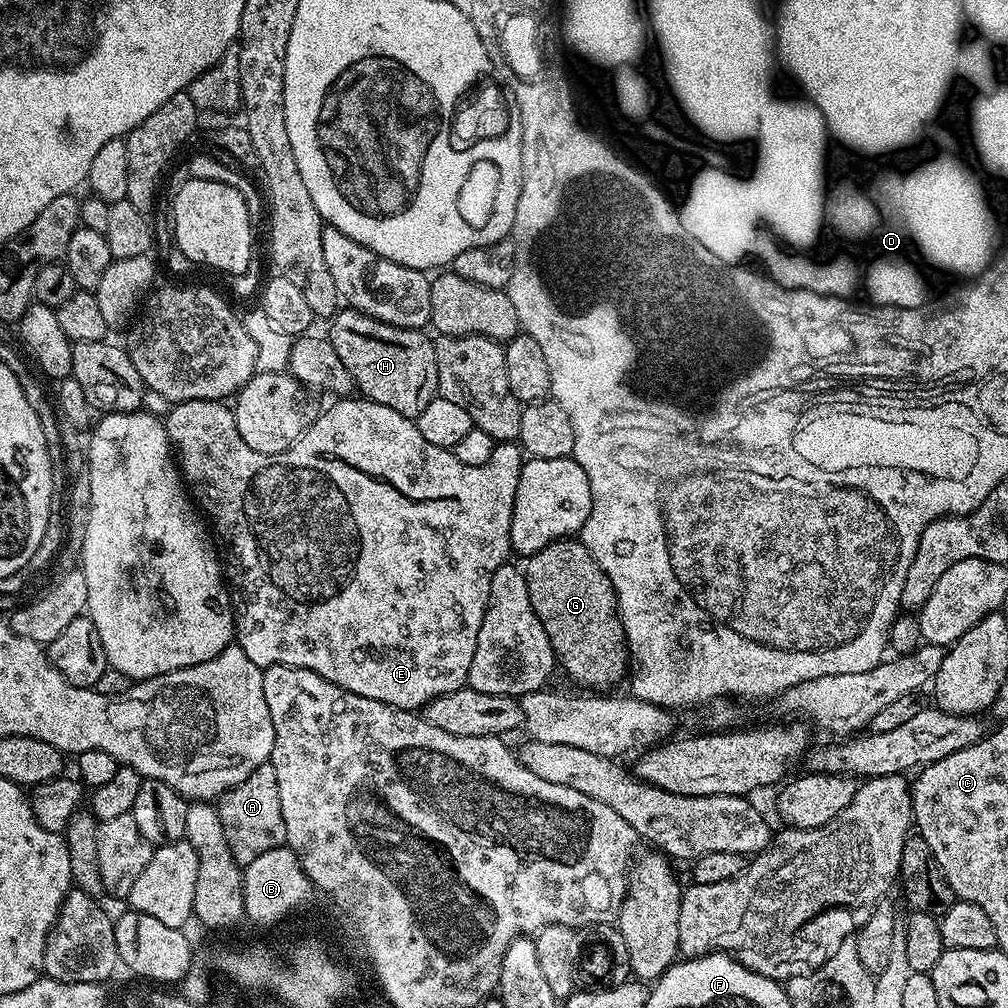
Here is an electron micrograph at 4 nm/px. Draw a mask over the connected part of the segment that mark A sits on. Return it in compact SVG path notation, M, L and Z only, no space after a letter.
M271 762L258 766L245 780L218 798L222 830L226 830L232 857L247 866L271 848L279 848L288 839L286 822L282 818L282 801L278 798L278 773Z

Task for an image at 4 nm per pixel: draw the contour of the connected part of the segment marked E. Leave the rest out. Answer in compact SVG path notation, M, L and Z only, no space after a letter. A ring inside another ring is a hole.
M367 398L352 399L337 399L332 402L336 404L330 405L325 412L323 409L300 438L284 452L262 454L258 450L250 450L250 446L242 442L242 434L238 434L235 411L220 400L173 403L166 417L168 441L172 443L182 479L193 501L209 521L213 520L210 528L222 549L222 568L227 583L234 589L230 596L234 605L234 640L246 658L262 670L272 664L308 668L354 694L362 694L362 698L374 698L395 708L416 710L468 683L478 630L482 626L484 611L488 609L490 578L494 578L494 570L503 566L512 552L510 522L520 467L525 457L519 443L500 442L493 447L490 462L482 466L466 466L455 451L426 442L415 419Z

